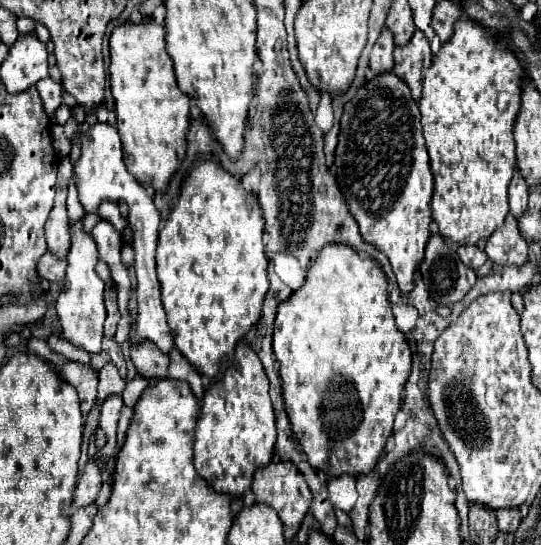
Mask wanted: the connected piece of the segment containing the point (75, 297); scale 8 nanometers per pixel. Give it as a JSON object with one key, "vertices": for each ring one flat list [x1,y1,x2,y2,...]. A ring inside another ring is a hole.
{"vertices":[[78,219,70,225,70,251,68,251,68,267,62,293,56,301,58,319,62,325,62,335,74,343,76,347,86,349,88,353,98,353,102,343,102,327,106,319,104,309,104,281,96,273,98,265,98,251,92,235,84,231,84,219]]}

